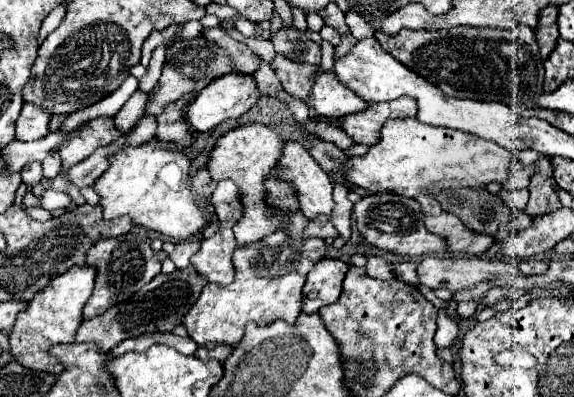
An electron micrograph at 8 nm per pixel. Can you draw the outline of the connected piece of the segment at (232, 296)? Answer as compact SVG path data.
M275 231L255 243L239 245L233 253L235 281L227 287L207 283L197 303L189 309L183 325L197 345L215 347L217 343L235 345L245 333L249 321L257 325L283 319L295 323L303 309L303 281L311 267L327 255L323 239L293 239L285 231Z

